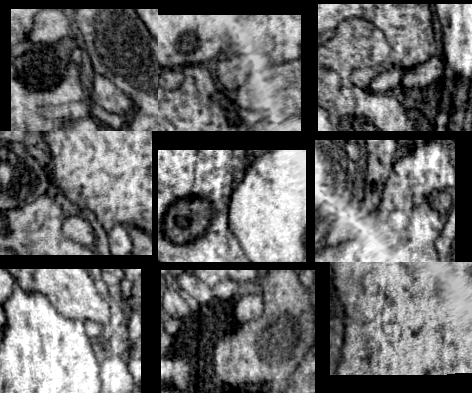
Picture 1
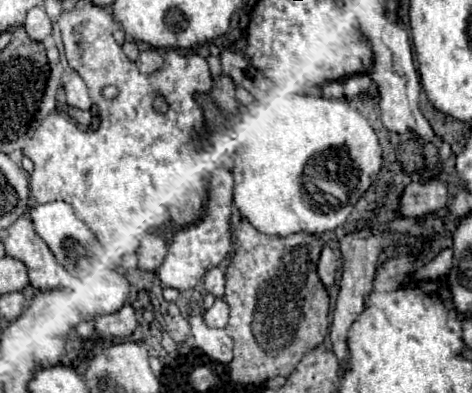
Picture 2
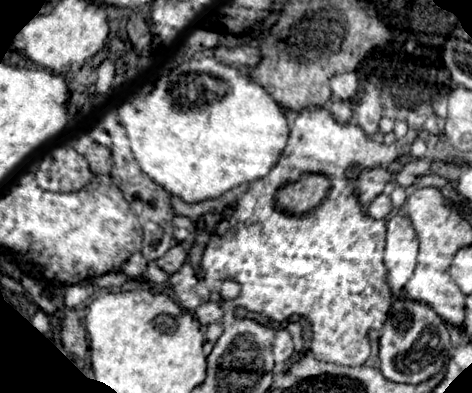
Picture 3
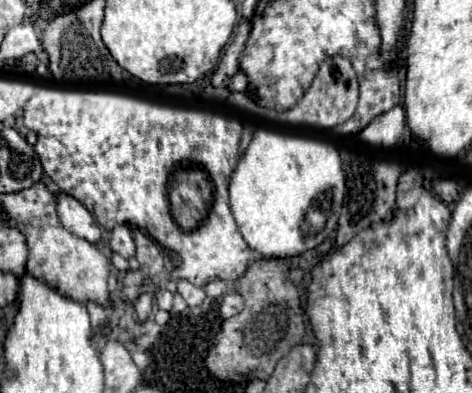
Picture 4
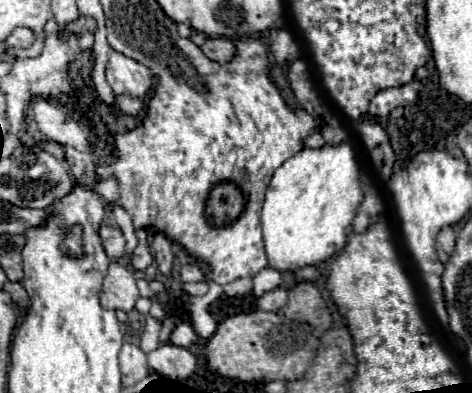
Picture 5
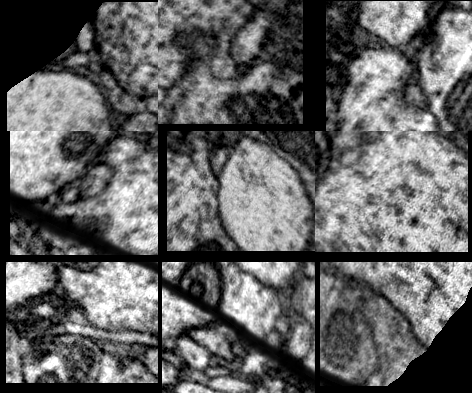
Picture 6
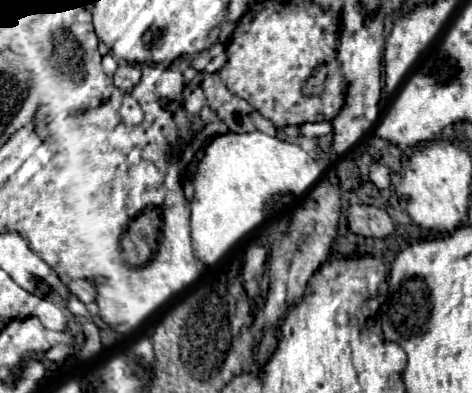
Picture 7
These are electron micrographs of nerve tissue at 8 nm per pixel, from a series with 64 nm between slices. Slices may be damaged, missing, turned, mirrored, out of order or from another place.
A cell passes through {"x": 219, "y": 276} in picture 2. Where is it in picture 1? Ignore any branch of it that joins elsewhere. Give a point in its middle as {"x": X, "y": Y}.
{"x": 228, "y": 289}

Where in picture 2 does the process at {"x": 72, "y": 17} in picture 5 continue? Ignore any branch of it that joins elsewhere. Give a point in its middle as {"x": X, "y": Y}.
{"x": 39, "y": 25}

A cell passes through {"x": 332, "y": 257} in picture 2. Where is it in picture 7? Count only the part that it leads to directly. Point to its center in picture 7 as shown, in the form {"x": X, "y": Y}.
{"x": 253, "y": 272}

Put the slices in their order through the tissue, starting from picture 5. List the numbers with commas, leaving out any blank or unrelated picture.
5, 6, 1, 4, 3, 7, 2

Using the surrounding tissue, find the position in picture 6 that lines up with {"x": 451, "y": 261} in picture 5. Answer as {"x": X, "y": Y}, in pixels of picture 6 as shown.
{"x": 432, "y": 104}

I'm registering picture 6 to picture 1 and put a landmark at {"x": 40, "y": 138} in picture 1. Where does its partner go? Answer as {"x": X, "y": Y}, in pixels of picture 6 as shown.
{"x": 58, "y": 313}

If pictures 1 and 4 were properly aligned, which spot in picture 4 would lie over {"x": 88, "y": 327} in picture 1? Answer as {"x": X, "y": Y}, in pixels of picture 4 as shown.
{"x": 94, "y": 316}

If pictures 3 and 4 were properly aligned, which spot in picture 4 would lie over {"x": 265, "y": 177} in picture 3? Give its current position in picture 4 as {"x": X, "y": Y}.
{"x": 230, "y": 181}

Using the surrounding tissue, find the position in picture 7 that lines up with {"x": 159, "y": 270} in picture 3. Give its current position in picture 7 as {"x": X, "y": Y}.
{"x": 197, "y": 76}

